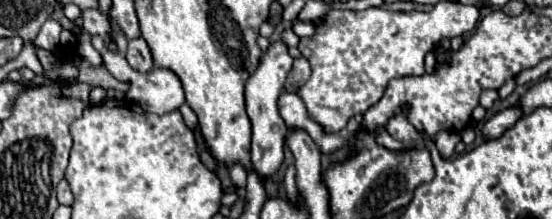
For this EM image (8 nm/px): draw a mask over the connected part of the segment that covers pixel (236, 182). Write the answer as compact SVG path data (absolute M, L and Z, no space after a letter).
M232 165L230 169L230 179L232 179L232 185L238 189L238 187L244 187L246 185L246 171L242 165Z

